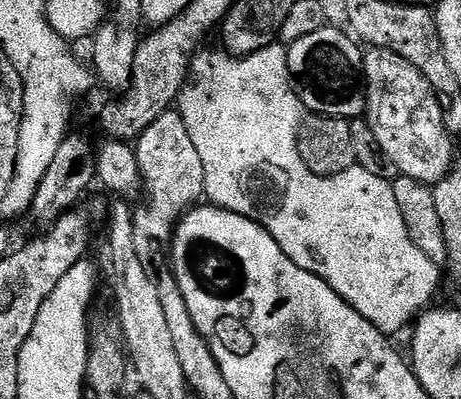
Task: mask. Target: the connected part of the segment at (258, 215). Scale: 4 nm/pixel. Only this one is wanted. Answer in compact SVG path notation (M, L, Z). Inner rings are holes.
M274 44L254 54L248 54L242 59L225 53L224 49L216 49L205 48L193 55L191 80L181 89L175 103L176 109L180 110L183 116L183 124L187 124L187 133L191 135L199 157L203 159L205 198L221 210L230 210L239 216L250 218L252 222L258 222L273 237L275 244L279 244L279 248L283 248L283 252L287 252L287 256L295 260L295 264L299 264L299 268L319 276L319 280L327 280L327 284L331 284L331 288L335 288L335 292L339 292L339 296L343 296L343 300L347 300L347 304L351 304L351 308L355 308L355 312L359 312L363 320L371 320L371 324L375 324L375 328L382 330L385 335L394 336L393 334L399 333L405 325L406 329L432 303L429 301L432 300L433 293L441 282L441 274L437 271L440 270L438 263L427 260L427 256L417 253L415 244L407 232L407 224L403 224L399 204L395 204L392 185L386 179L371 176L371 172L367 172L359 165L347 168L347 172L334 178L321 178L317 174L312 174L307 164L303 164L297 147L297 129L301 126L303 107L293 85L293 78L289 75L289 52L284 45Z

